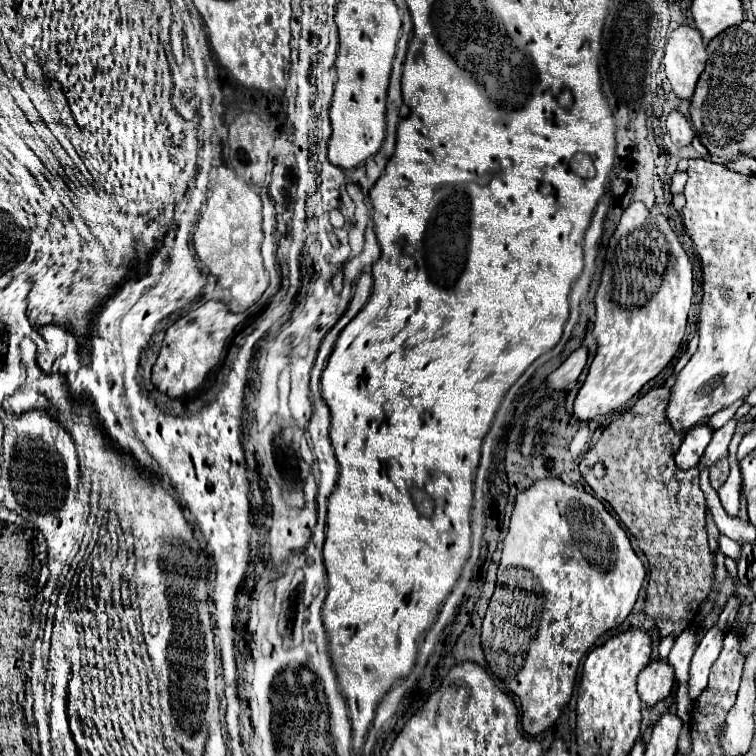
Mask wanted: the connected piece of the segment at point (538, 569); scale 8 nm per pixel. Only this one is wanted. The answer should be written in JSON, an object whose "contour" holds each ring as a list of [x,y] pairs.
{"contour":[[[561,478],[533,482],[515,498],[509,532],[503,540],[503,556],[497,572],[497,586],[489,602],[481,644],[491,672],[521,700],[521,726],[537,736],[547,730],[567,706],[579,664],[595,640],[619,626],[633,610],[645,566],[635,554],[625,528],[615,520],[601,500],[583,488],[565,484]]]}

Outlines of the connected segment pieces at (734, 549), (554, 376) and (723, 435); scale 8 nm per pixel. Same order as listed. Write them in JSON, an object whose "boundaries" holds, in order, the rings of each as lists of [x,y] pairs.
{"boundaries":[[[[721,534],[717,542],[719,542],[719,550],[721,550],[725,556],[729,556],[729,558],[733,558],[733,560],[739,560],[741,548],[739,548],[739,544],[737,544],[735,540],[731,540],[731,538],[727,538],[725,534]]],[[[587,348],[575,350],[555,372],[547,376],[547,388],[549,390],[571,390],[577,384],[579,374],[583,372],[587,364]]],[[[731,420],[723,428],[715,430],[713,440],[709,442],[709,446],[707,446],[707,450],[705,450],[699,466],[705,468],[705,470],[711,470],[723,456],[727,456],[727,448],[729,448],[729,442],[731,442],[733,434],[735,434],[735,420]]]]}

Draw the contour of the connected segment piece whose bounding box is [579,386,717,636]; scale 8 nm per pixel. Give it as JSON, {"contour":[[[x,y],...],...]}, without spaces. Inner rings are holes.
{"contour":[[[653,388],[643,398],[637,400],[633,408],[613,420],[601,434],[599,442],[583,456],[579,462],[581,476],[591,486],[591,490],[607,500],[617,512],[623,526],[637,538],[639,548],[643,550],[649,562],[649,586],[645,612],[655,620],[661,636],[677,636],[689,628],[693,618],[699,612],[699,606],[705,602],[711,590],[713,570],[715,570],[715,552],[709,548],[707,530],[705,530],[705,496],[699,488],[699,470],[689,468],[681,470],[675,464],[675,454],[685,440],[685,432],[677,432],[665,416],[671,388]],[[595,462],[605,464],[605,478],[597,480],[593,474]]]}

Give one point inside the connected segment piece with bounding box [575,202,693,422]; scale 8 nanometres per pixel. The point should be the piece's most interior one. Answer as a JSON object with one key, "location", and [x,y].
{"location":[646,289]}

